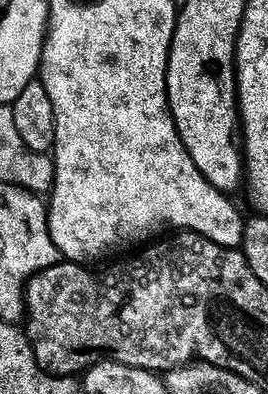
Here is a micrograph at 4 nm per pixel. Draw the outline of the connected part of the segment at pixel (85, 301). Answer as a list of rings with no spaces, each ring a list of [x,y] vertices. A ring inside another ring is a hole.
[[[190,230],[170,237],[147,245],[146,250],[130,260],[98,271],[81,263],[59,260],[33,274],[26,282],[24,333],[30,340],[38,367],[55,376],[74,376],[77,370],[84,370],[101,359],[169,372],[197,360],[202,355],[202,344],[206,344],[206,332],[212,332],[212,324],[208,322],[212,318],[212,310],[208,308],[210,276],[251,274],[252,268],[241,249],[222,247]]]

